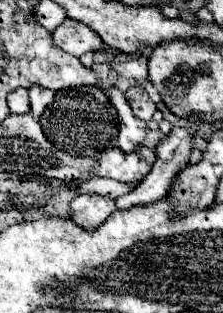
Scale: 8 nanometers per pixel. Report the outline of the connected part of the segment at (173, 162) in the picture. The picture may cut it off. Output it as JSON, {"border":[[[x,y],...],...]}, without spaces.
{"border":[[[174,127],[170,131],[170,135],[166,135],[156,145],[156,149],[154,149],[156,163],[154,163],[152,171],[148,173],[148,177],[130,193],[118,197],[116,207],[130,209],[134,205],[148,205],[148,203],[164,199],[178,169],[182,169],[182,165],[188,165],[192,137],[196,137],[192,129]]]}

